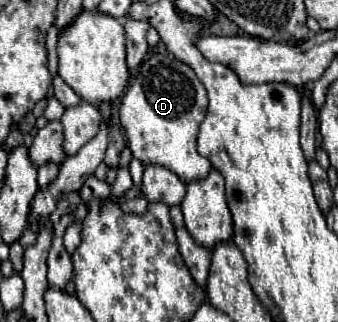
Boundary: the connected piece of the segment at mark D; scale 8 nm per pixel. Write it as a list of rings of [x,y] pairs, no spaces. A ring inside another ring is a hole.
[[[159,44],[151,52],[151,58],[147,58],[135,70],[133,80],[119,104],[119,122],[125,130],[125,138],[127,138],[129,146],[133,150],[133,158],[137,158],[141,164],[169,168],[187,184],[187,182],[193,182],[195,178],[205,178],[211,172],[211,162],[207,158],[199,156],[199,152],[195,148],[199,124],[203,122],[205,112],[207,112],[207,92],[205,92],[205,86],[201,84],[201,80],[195,76],[195,72],[185,62],[181,62],[173,54],[165,52],[163,46]]]

